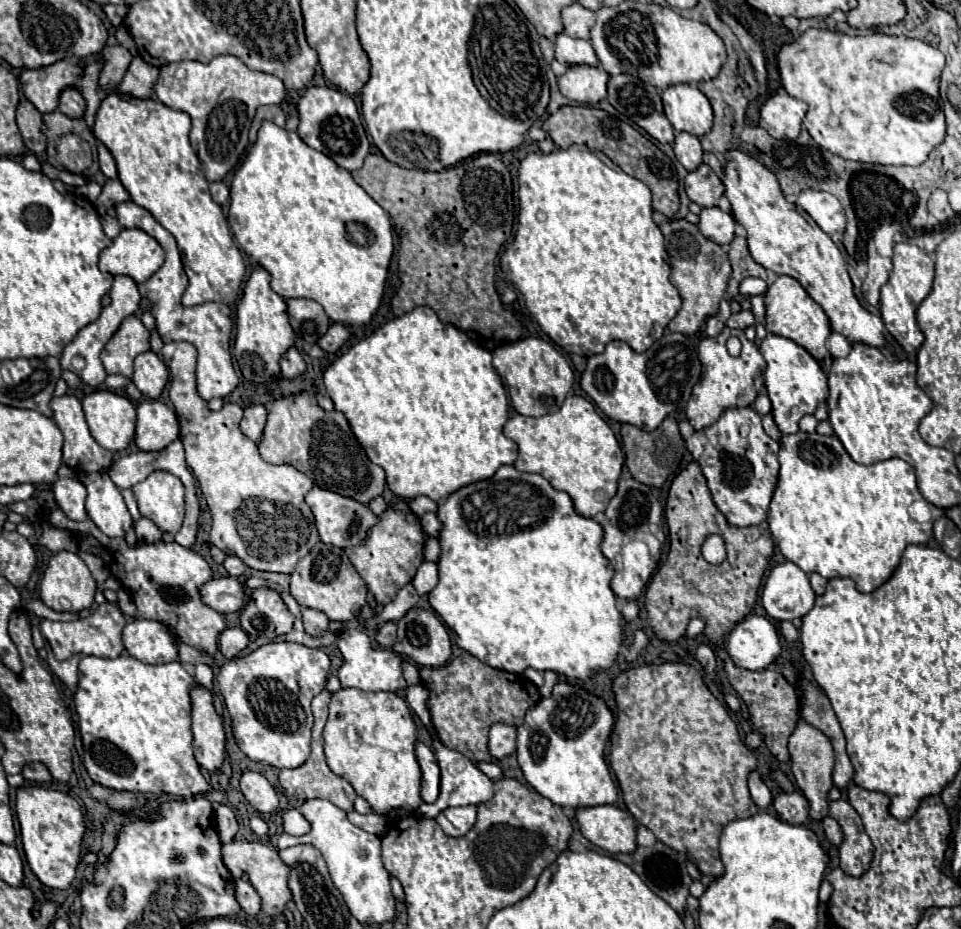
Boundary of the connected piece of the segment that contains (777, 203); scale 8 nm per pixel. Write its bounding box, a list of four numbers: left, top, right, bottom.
[722,151,884,349]

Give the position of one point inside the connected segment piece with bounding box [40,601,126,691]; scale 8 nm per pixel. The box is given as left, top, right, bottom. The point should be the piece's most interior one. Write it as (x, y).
(100, 635)

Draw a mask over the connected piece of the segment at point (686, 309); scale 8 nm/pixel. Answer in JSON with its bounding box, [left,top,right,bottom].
[660,219,730,335]

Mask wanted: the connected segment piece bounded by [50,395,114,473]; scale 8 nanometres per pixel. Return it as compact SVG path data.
M64 395L64 397L54 397L50 401L50 409L52 409L52 419L54 423L60 427L60 431L64 433L64 463L80 473L94 473L94 471L108 471L110 465L114 463L114 455L110 451L106 451L104 447L100 447L94 437L88 431L86 419L84 419L84 411L82 411L82 403L74 397L74 395Z

